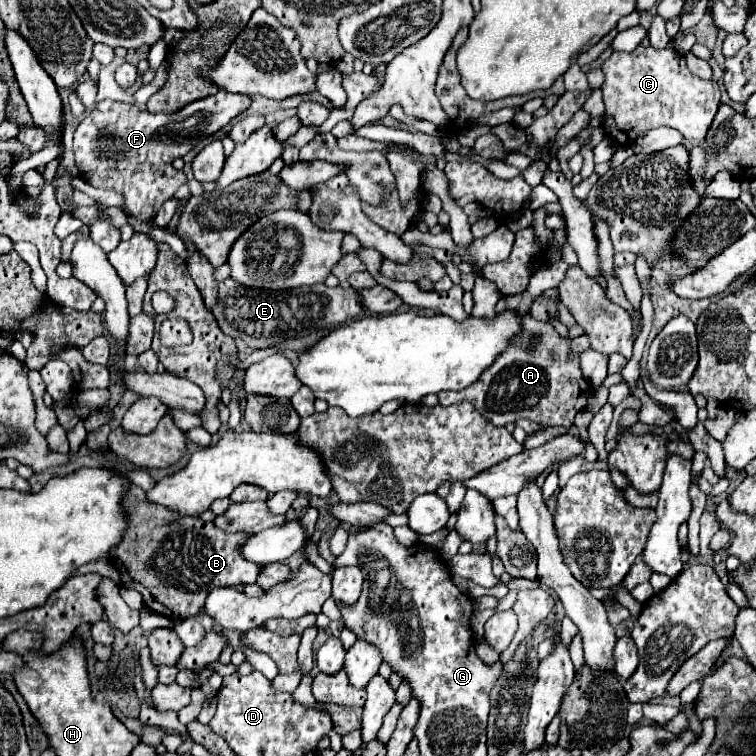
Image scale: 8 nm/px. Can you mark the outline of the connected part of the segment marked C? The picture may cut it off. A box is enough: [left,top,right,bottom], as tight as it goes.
[601,47,721,145]

